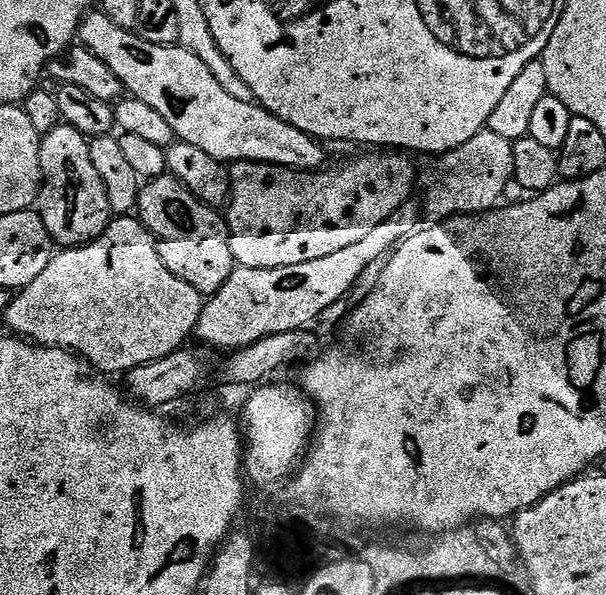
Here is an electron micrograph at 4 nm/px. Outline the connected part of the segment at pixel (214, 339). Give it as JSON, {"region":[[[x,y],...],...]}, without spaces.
{"region":[[[410,198],[406,204],[399,206],[391,218],[379,222],[375,230],[370,230],[359,242],[352,246],[346,246],[344,250],[338,250],[328,258],[315,258],[315,262],[299,262],[299,266],[279,266],[278,268],[243,268],[234,267],[231,278],[223,282],[223,286],[214,296],[204,301],[201,309],[201,317],[197,323],[195,333],[196,339],[202,345],[216,346],[218,349],[236,350],[246,348],[252,344],[259,344],[264,336],[274,336],[284,332],[299,332],[310,327],[309,323],[320,321],[323,310],[327,306],[335,306],[335,302],[345,300],[348,292],[352,293],[358,282],[366,275],[372,264],[380,265],[393,252],[398,245],[407,238],[411,238],[419,231],[421,218],[423,219],[423,208],[416,199]]]}

